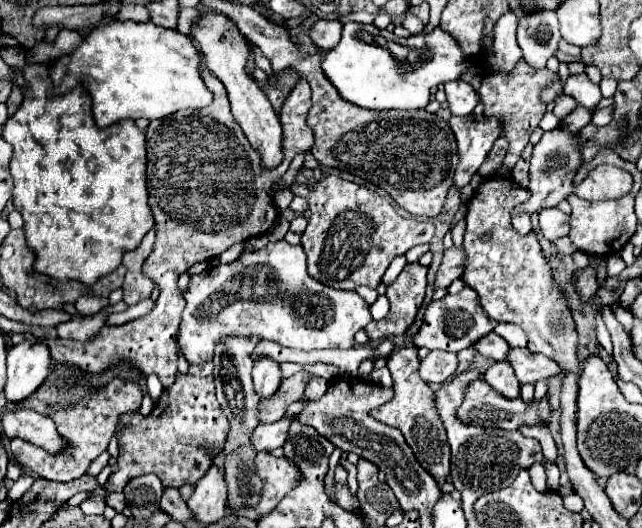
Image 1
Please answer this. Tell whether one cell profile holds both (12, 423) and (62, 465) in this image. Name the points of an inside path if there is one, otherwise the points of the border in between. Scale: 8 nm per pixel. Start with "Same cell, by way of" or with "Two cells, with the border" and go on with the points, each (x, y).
Two cells, with the border (7, 440), (24, 440), (24, 443), (32, 444), (32, 447), (42, 448), (45, 452), (47, 452), (48, 455), (53, 456), (64, 455), (72, 448)

